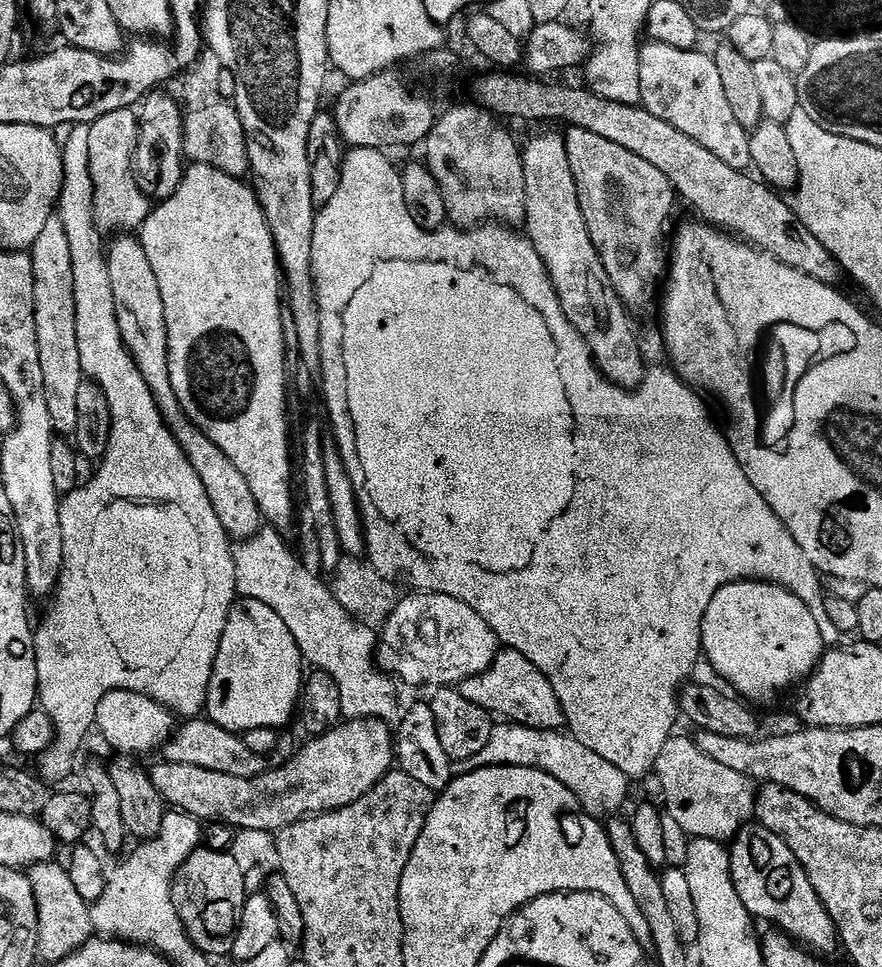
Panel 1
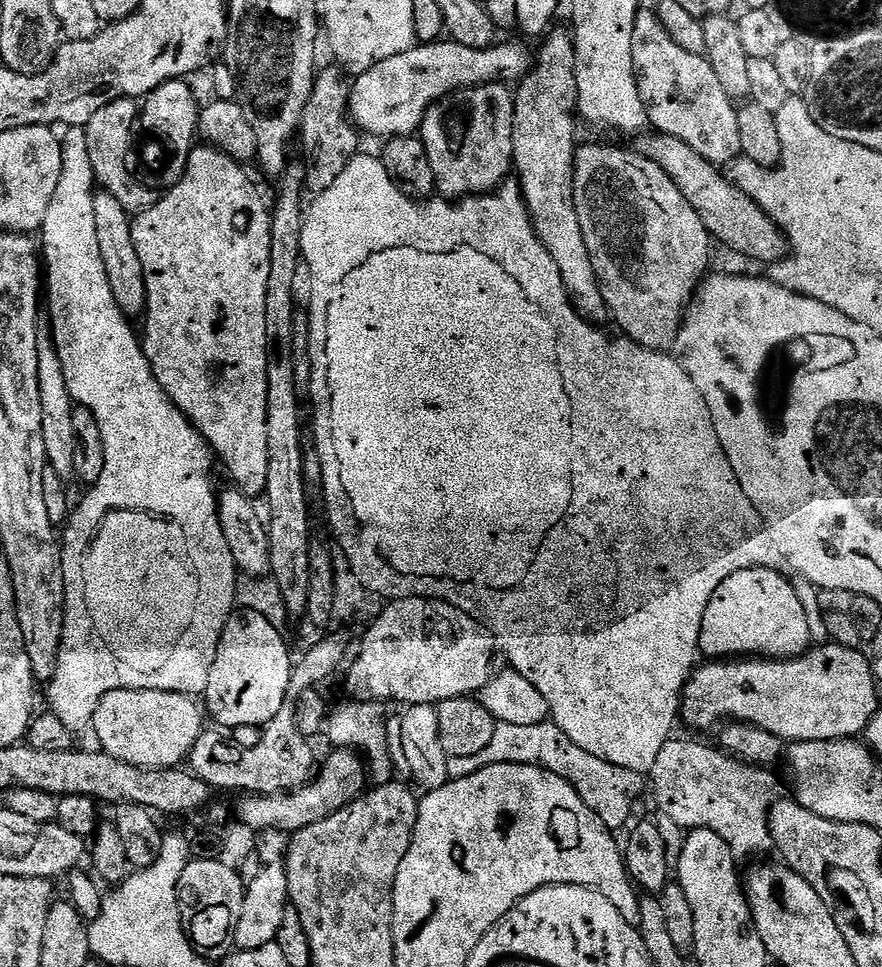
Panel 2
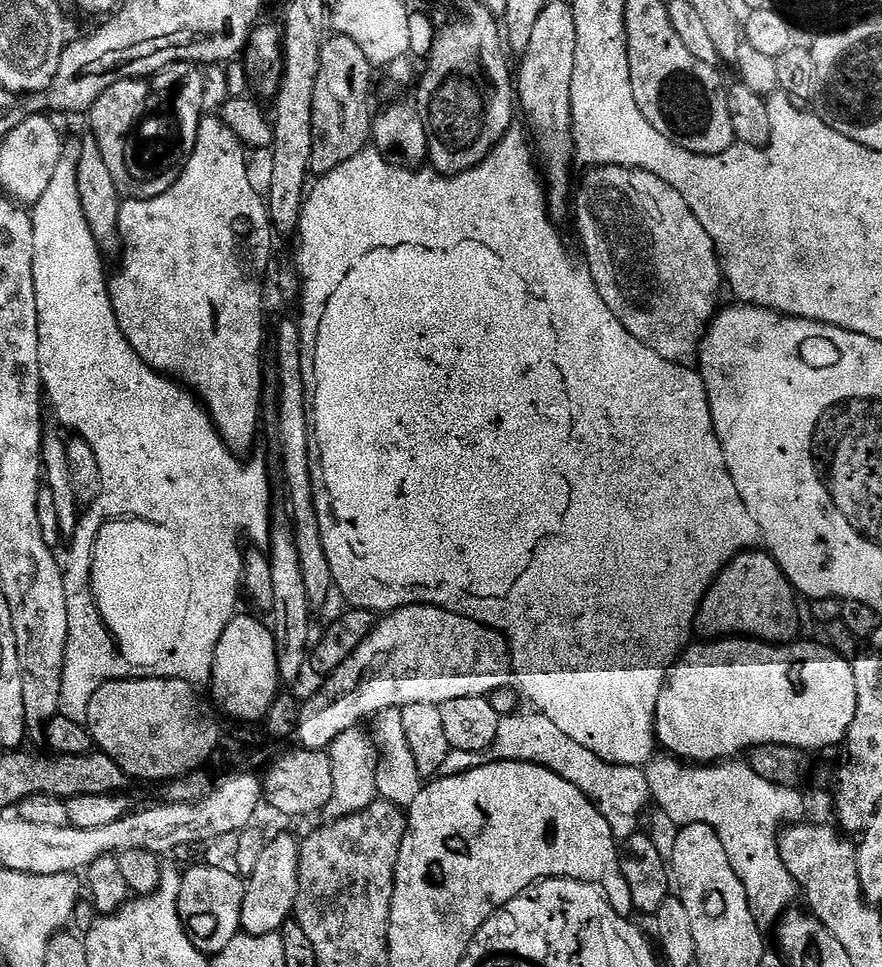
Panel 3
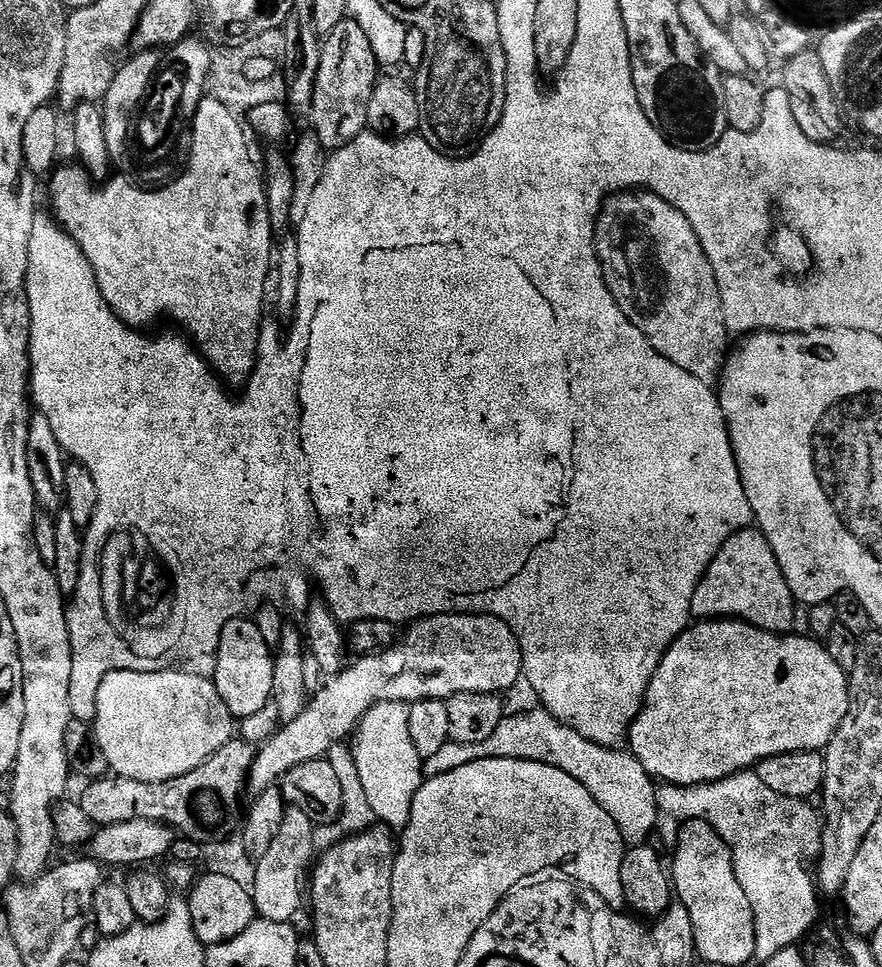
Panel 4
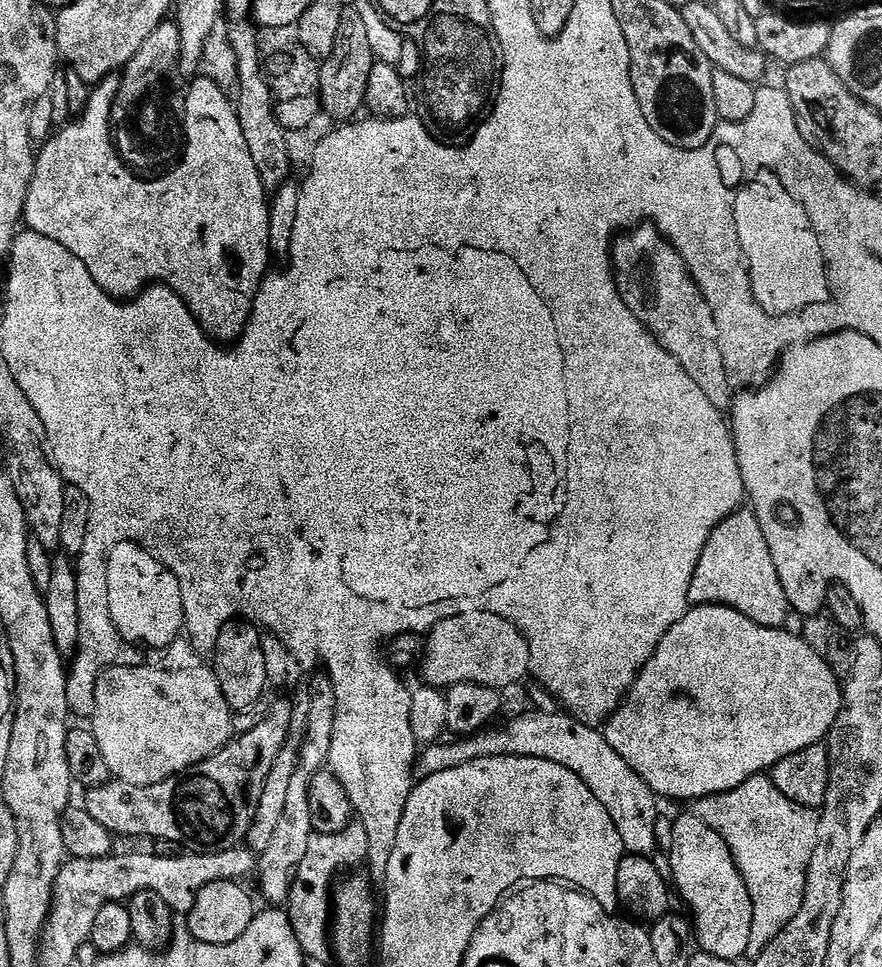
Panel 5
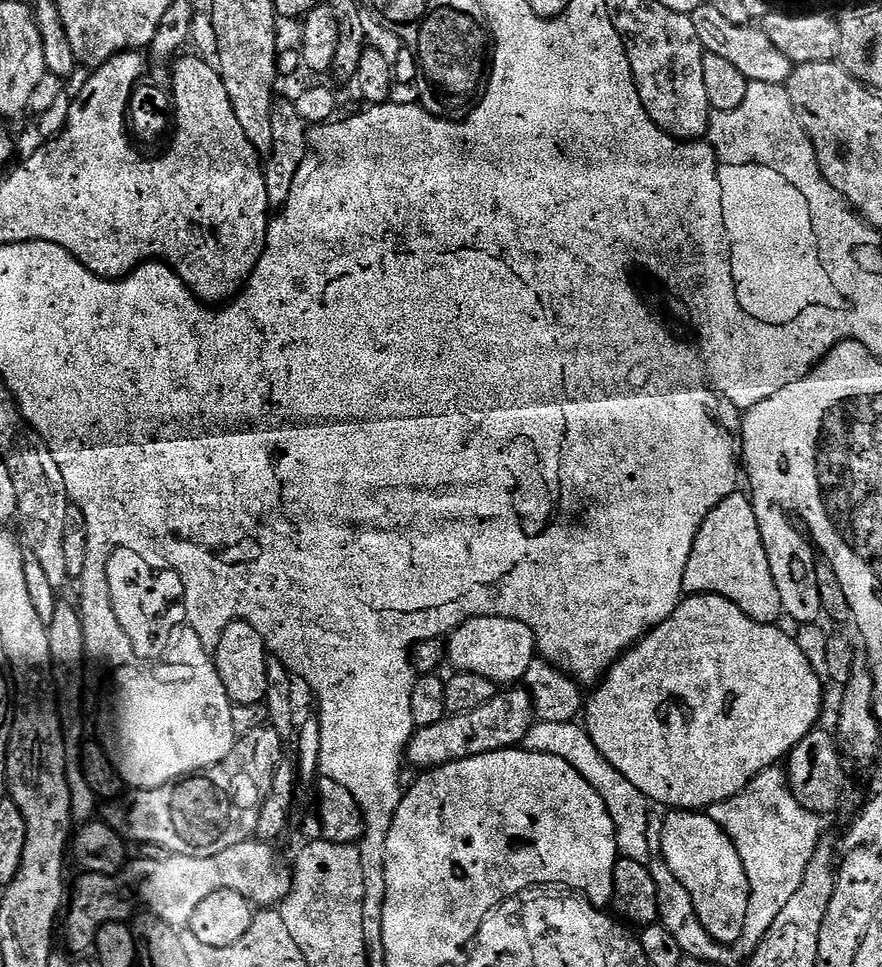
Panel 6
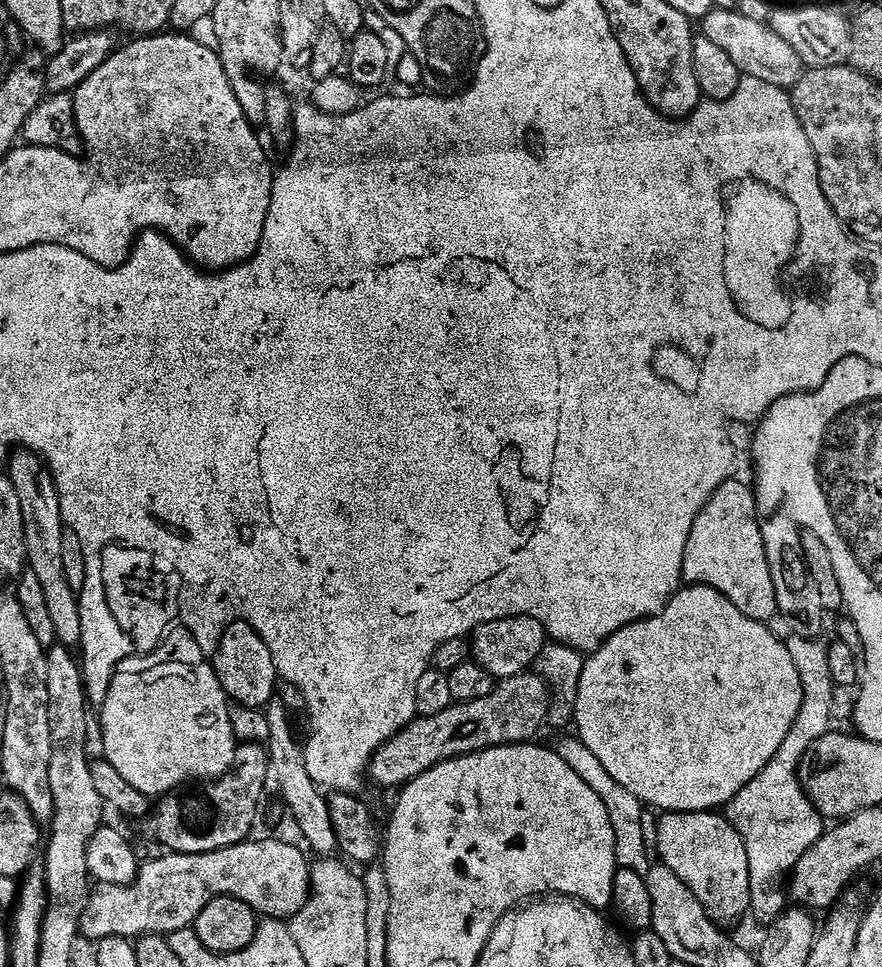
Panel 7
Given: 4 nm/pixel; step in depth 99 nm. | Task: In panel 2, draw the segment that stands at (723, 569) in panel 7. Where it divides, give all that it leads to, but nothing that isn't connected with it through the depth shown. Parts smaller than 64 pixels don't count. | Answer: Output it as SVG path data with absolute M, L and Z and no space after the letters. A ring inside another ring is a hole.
M775 567L738 570L738 574L730 574L730 578L726 578L726 582L714 590L714 598L710 598L706 606L700 631L700 652L708 655L705 657L792 660L813 647L810 622L806 618L802 598L798 598L796 593L795 583L776 571Z

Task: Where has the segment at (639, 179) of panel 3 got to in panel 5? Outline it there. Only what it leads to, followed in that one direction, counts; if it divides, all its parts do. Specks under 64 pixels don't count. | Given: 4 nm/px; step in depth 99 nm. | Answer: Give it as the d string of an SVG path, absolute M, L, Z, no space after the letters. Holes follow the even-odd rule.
M645 222L615 237L612 245L612 272L616 276L616 289L626 302L630 314L642 322L645 330L665 348L682 366L684 375L694 378L701 397L712 403L716 412L731 413L734 391L730 381L730 373L722 362L722 354L716 345L716 327L710 306L704 301L700 287L692 281L692 275L684 264L684 259L676 253L676 249L668 243L667 238Z

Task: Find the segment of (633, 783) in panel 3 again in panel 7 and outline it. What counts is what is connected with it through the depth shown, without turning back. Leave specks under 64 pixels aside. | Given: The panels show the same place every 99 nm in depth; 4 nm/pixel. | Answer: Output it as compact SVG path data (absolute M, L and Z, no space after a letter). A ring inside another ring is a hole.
M575 735L562 737L557 744L554 744L554 751L558 754L558 758L562 758L562 762L566 762L566 766L570 766L570 770L574 770L574 774L578 774L578 778L582 778L582 782L586 782L586 786L590 786L594 790L594 794L602 800L602 806L607 810L607 816L610 818L615 834L617 865L621 869L646 875L652 865L652 856L649 843L647 846L644 838L642 816L645 809L643 804L638 798L634 798L634 794L630 794L630 790L626 790L626 786L618 786L618 782L614 782L614 778L610 778L610 774L603 768L602 762L598 762L598 757L591 752L590 746L586 746Z

